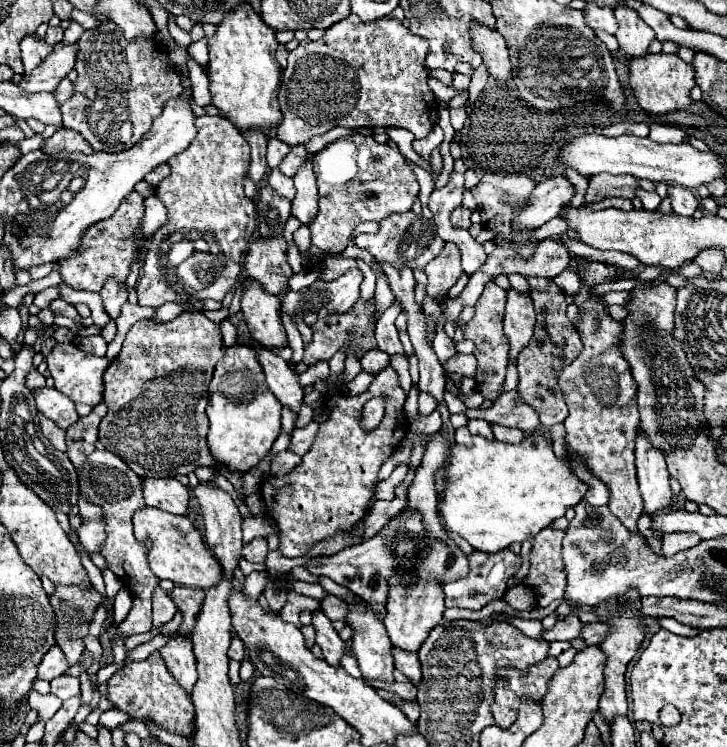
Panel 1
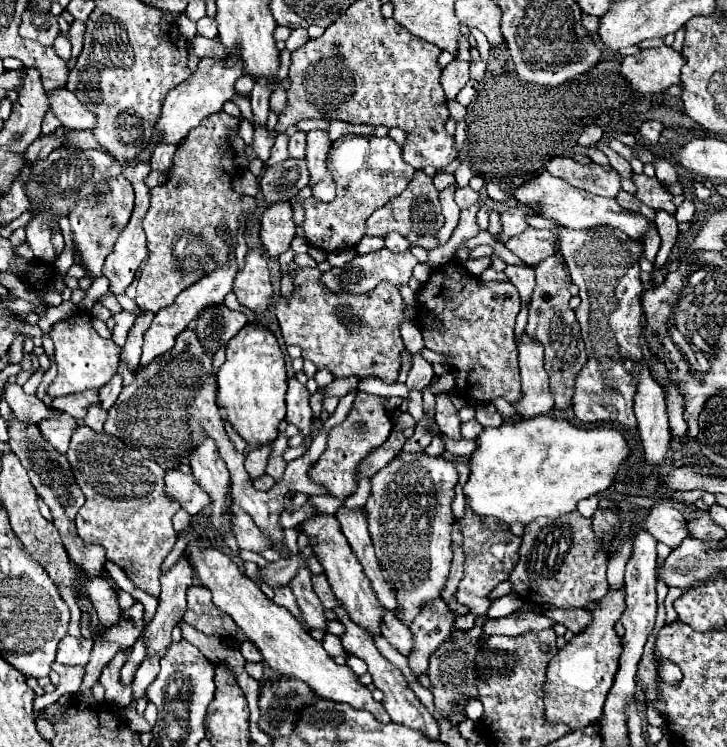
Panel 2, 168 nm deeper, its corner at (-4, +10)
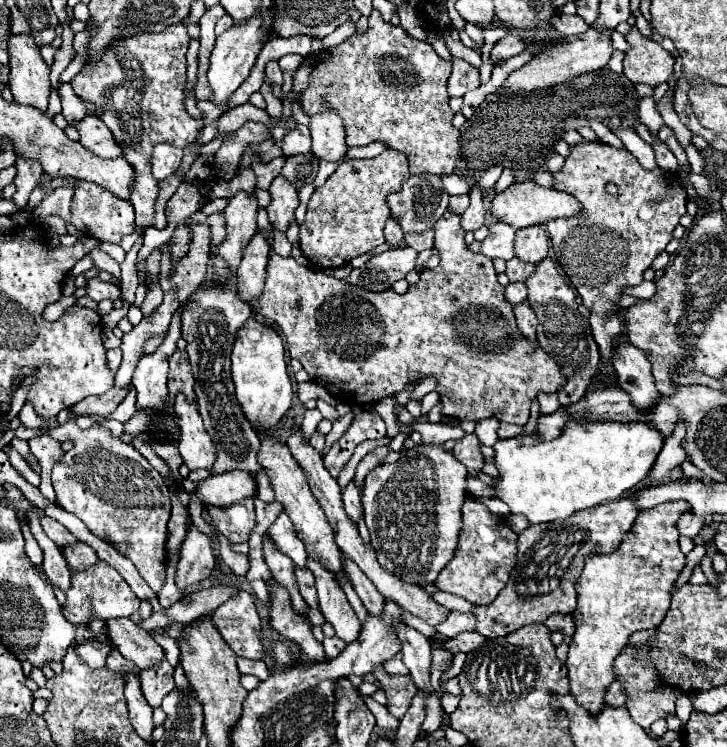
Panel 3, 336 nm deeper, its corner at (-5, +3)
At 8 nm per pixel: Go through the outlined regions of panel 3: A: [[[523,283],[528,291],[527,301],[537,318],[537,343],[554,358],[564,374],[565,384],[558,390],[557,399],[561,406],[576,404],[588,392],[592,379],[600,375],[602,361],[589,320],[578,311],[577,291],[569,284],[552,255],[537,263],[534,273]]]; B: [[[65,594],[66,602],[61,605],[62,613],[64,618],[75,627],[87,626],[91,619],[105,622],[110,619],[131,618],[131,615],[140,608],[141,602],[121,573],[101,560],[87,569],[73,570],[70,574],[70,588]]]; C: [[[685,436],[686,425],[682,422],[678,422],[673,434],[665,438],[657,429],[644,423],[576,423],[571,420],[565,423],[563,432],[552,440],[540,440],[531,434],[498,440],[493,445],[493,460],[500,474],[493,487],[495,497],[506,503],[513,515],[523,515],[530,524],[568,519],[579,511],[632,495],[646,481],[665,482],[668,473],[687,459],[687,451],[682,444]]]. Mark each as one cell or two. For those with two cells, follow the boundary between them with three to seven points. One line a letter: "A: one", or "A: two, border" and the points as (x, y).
A: one
B: one
C: two, border (665, 438), (654, 464), (647, 474), (648, 480)

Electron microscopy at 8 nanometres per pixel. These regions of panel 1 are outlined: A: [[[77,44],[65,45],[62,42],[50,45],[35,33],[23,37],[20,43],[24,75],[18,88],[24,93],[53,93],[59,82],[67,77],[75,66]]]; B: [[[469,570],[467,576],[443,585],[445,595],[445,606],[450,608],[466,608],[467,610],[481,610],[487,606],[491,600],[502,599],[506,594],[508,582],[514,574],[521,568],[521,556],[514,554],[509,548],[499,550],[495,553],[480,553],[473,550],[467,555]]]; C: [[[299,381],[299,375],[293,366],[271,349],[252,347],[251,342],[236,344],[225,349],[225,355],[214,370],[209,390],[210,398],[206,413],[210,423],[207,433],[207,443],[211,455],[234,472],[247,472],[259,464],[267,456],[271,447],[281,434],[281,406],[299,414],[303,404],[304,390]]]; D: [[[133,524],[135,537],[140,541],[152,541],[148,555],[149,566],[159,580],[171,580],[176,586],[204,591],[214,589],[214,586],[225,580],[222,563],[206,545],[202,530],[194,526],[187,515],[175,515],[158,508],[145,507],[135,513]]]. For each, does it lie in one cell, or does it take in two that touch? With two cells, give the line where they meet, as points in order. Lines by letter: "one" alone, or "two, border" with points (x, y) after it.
A: two, border (54, 45), (52, 50), (37, 65), (24, 74)
B: one
C: two, border (254, 347), (253, 349), (262, 368), (266, 385), (282, 405)
D: one

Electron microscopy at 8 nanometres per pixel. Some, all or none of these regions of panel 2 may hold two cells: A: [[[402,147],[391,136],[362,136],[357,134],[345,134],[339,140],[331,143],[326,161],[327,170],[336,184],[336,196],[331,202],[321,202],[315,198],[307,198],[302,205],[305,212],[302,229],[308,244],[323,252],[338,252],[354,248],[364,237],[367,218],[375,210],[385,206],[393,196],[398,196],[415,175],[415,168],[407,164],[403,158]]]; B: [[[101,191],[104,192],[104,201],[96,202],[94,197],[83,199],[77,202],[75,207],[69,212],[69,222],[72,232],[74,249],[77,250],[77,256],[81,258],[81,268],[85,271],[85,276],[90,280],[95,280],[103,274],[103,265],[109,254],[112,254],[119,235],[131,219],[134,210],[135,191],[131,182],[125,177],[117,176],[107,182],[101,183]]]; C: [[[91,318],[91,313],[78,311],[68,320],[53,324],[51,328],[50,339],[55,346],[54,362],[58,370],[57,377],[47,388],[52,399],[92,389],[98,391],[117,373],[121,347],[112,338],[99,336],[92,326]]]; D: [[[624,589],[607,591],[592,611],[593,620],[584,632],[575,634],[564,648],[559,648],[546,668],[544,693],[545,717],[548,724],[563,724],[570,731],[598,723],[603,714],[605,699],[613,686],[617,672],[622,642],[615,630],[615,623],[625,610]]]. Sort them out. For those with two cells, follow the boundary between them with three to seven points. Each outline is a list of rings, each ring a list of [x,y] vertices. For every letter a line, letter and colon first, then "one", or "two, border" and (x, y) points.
A: one
B: one
C: one
D: one

